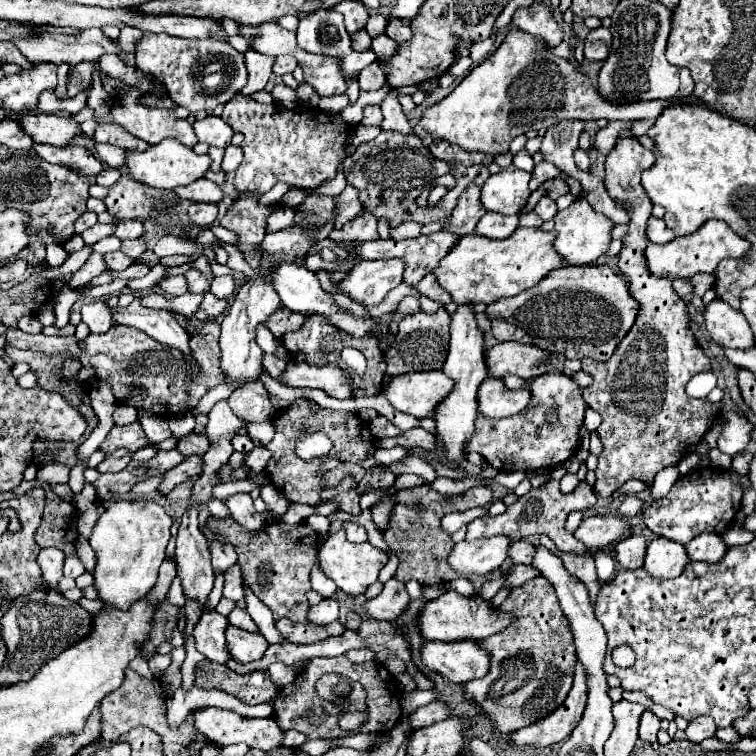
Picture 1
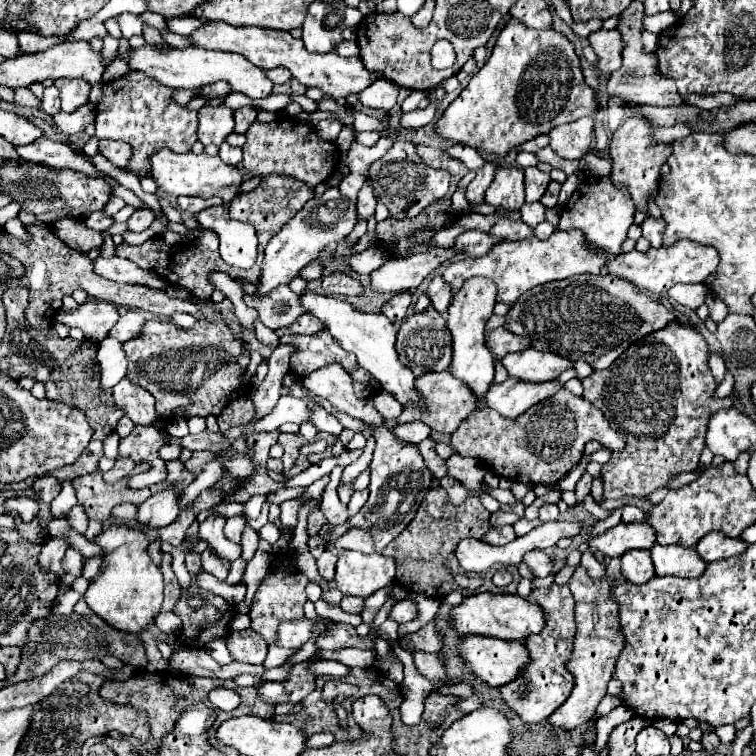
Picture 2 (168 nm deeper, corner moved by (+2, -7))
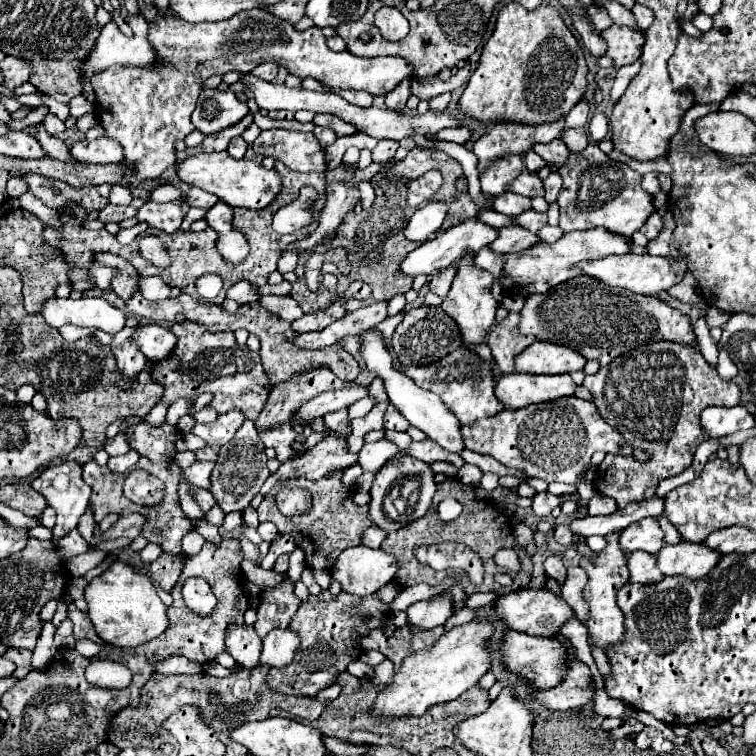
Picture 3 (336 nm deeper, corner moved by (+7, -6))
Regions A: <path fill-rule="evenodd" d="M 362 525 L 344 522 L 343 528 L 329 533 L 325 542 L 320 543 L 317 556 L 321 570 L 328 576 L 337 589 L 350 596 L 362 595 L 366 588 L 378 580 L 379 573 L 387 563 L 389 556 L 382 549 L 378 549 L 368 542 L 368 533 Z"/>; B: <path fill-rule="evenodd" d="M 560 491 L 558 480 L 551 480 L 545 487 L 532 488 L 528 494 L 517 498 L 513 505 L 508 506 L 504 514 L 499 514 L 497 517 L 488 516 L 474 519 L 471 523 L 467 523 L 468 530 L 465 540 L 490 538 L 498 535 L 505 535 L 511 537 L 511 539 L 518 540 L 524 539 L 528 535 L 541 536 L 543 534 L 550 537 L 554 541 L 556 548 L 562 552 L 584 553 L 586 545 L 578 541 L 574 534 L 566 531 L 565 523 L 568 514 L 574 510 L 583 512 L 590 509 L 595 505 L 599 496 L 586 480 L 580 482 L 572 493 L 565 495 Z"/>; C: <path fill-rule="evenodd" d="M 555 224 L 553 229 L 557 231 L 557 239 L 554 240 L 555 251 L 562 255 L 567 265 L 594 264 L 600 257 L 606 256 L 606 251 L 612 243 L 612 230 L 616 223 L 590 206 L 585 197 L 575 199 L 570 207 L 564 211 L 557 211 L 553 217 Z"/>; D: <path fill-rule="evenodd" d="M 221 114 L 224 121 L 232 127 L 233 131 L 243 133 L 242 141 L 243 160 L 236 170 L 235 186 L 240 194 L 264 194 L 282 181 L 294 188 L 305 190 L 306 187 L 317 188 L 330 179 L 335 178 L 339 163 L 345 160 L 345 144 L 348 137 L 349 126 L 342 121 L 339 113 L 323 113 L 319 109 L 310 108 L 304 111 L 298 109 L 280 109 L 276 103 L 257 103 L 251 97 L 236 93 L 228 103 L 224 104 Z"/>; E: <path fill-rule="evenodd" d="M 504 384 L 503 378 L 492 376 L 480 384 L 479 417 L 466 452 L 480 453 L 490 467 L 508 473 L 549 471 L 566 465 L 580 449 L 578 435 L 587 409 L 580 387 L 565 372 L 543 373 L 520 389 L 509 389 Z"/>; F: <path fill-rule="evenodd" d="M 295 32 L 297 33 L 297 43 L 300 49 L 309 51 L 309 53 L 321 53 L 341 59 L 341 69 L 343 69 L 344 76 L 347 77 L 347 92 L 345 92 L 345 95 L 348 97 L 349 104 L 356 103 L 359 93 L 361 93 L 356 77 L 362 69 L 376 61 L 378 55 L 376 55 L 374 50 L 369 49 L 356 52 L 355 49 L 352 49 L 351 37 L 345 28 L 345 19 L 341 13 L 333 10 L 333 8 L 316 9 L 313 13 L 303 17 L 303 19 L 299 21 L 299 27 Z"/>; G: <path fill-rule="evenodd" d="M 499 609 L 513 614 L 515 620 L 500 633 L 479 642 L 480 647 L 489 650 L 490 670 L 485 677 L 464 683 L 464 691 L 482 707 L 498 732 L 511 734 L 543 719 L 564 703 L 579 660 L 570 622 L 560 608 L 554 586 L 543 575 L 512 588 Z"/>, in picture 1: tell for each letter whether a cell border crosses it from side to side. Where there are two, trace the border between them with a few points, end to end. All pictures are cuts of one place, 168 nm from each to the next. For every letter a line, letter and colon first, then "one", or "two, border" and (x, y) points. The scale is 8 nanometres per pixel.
A: two, border (344, 527), (345, 536), (352, 542), (367, 542)
B: one
C: one
D: one
E: two, border (530, 385), (530, 397), (527, 405), (518, 413), (499, 419), (486, 418), (479, 414)
F: one
G: one

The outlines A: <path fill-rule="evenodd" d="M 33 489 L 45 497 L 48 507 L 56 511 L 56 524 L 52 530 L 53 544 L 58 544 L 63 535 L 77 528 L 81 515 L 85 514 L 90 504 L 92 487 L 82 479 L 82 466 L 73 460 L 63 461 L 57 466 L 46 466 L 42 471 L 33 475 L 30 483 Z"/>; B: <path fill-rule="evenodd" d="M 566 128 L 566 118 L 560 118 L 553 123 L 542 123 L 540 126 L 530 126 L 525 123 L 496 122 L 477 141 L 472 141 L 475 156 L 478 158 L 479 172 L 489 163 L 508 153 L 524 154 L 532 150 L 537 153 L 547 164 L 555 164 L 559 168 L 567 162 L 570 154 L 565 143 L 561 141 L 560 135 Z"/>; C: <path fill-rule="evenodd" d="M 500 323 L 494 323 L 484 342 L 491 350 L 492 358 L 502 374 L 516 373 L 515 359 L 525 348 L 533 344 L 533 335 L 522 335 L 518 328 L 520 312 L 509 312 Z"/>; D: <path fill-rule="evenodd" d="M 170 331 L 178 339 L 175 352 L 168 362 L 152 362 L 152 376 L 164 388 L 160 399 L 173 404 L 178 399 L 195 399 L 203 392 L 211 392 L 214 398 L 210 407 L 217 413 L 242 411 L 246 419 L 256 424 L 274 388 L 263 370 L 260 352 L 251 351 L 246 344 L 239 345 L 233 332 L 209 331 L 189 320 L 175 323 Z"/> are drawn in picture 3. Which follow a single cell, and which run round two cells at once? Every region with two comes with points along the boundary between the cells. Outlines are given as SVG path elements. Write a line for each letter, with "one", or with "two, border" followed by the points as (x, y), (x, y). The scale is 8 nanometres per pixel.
A: one
B: two, border (559, 138), (553, 138), (548, 142), (536, 142), (531, 149)
C: one
D: one

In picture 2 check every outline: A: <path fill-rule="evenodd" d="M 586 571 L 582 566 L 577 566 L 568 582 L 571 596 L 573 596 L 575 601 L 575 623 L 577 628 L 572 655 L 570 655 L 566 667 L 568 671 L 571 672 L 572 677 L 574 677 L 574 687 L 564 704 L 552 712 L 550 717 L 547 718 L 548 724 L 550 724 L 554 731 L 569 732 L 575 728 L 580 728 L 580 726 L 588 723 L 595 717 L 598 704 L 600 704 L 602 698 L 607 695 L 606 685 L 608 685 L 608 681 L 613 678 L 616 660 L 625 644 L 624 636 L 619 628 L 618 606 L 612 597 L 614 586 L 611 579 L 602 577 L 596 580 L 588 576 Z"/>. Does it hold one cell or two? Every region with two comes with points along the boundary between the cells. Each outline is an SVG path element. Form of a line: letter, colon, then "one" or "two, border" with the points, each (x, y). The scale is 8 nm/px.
A: one

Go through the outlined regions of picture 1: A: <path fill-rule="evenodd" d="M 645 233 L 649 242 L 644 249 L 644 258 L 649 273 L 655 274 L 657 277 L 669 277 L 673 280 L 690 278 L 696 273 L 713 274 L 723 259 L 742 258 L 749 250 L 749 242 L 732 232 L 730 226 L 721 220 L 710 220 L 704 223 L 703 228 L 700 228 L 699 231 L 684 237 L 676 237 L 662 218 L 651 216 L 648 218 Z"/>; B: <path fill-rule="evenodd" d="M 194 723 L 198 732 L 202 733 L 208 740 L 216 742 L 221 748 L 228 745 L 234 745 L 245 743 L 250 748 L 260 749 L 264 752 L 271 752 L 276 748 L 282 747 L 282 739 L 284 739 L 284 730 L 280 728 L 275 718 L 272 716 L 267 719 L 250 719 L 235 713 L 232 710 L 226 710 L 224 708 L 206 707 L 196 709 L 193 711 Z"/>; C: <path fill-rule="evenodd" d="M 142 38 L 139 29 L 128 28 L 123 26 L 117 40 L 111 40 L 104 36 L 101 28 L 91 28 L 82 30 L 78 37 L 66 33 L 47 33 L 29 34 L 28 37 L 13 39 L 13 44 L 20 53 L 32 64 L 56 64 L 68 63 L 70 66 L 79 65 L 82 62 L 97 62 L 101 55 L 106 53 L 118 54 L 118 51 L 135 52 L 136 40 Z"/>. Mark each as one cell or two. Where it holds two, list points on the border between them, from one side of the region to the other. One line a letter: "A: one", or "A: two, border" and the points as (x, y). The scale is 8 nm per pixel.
A: two, border (675, 236), (672, 240), (663, 243), (649, 242)
B: one
C: one

